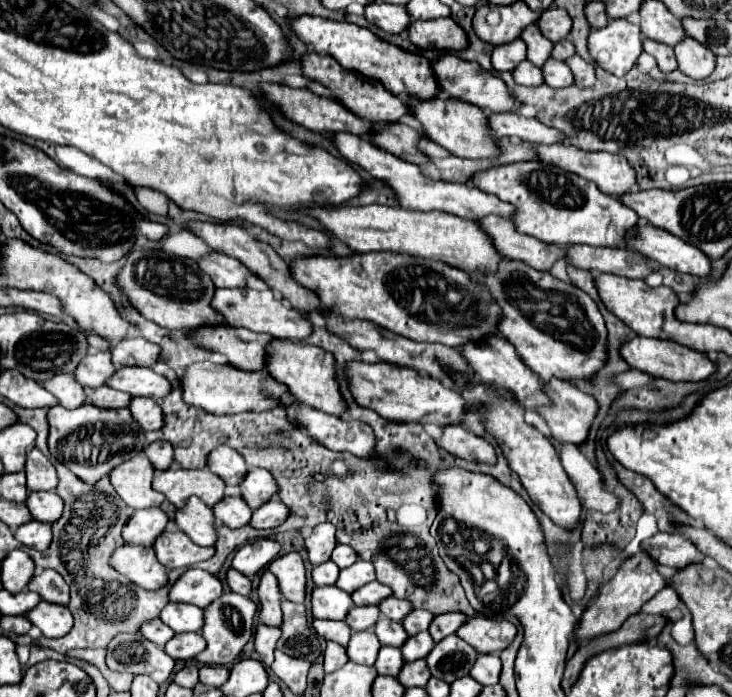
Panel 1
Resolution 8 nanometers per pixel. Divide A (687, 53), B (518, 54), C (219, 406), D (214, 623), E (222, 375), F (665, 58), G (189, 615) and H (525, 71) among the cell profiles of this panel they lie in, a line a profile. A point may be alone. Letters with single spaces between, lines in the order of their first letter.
A
B
C E
D
F
G
H

